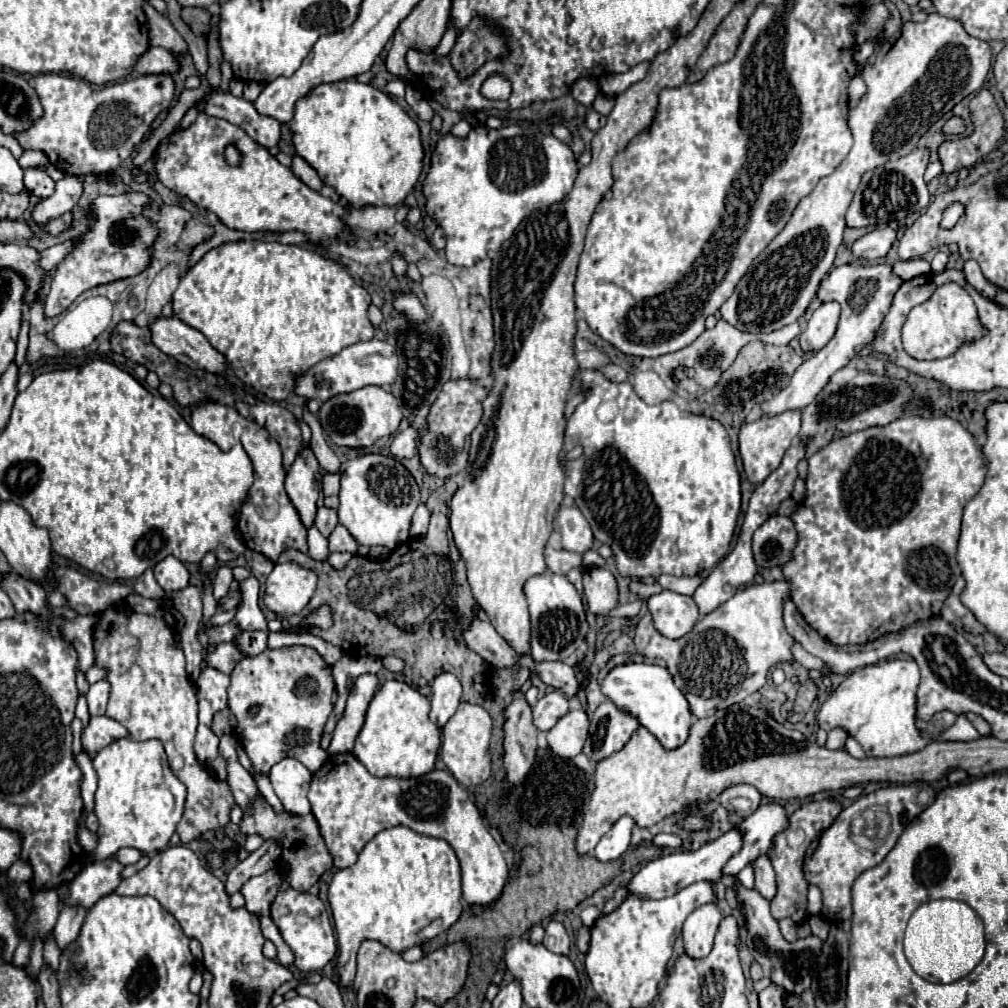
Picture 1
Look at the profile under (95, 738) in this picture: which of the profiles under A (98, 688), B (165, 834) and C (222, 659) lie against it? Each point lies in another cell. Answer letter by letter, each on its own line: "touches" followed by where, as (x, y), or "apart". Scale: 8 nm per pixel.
A: touches (97, 715)
B: touches (109, 744)
C: apart

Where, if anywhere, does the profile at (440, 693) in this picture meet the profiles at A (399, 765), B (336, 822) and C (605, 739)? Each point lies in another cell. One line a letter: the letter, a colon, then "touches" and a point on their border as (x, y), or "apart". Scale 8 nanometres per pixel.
A: touches (429, 714)
B: apart
C: apart

